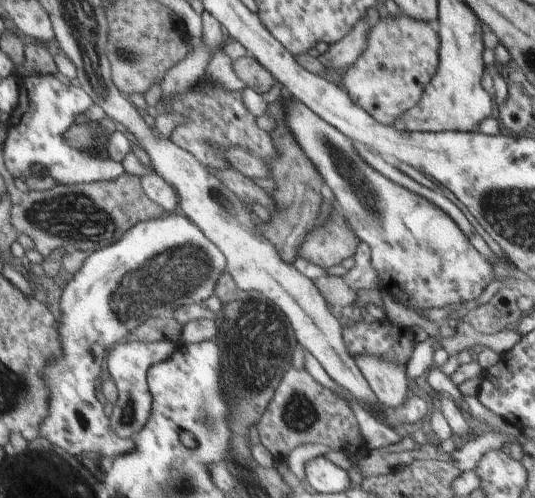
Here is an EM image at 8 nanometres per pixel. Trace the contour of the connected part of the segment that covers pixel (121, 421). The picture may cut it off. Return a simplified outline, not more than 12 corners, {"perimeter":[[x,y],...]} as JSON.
{"perimeter":[[126,341],[110,350],[107,375],[120,399],[110,413],[124,440],[140,434],[155,405],[152,367],[174,341]]}

